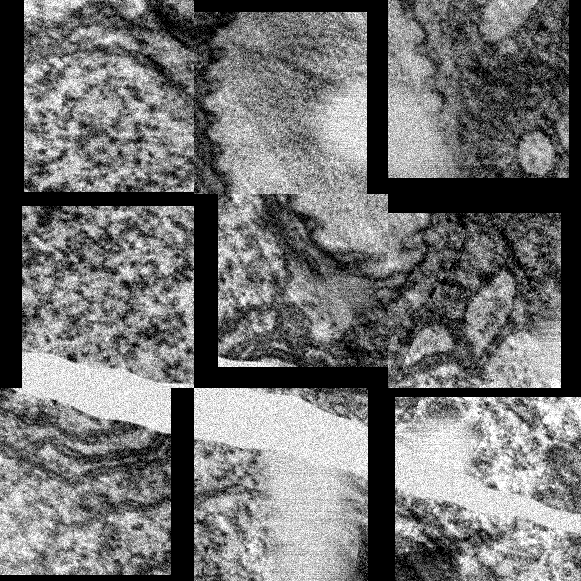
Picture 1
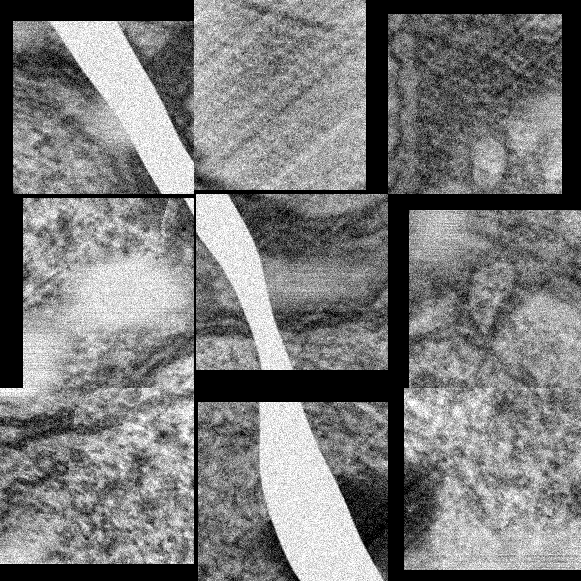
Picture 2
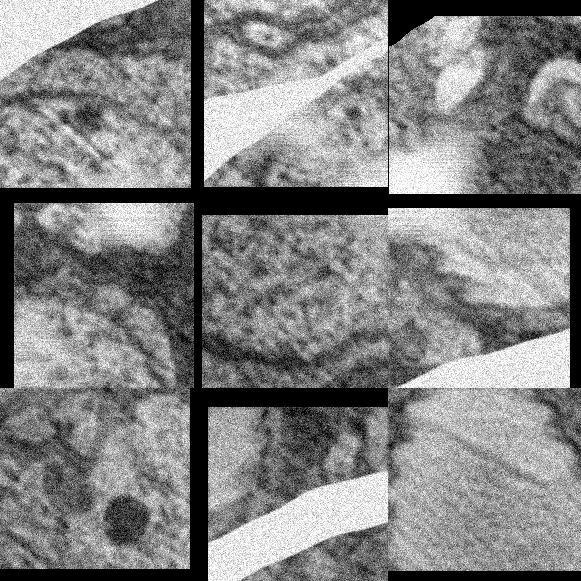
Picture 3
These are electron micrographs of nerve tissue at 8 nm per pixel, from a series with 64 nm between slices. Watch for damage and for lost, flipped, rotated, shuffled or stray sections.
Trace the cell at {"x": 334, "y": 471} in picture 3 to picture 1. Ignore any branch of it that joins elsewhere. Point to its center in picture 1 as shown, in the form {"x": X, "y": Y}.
{"x": 536, "y": 154}

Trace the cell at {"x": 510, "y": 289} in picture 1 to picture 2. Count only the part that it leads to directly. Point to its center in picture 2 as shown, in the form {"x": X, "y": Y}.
{"x": 492, "y": 286}

